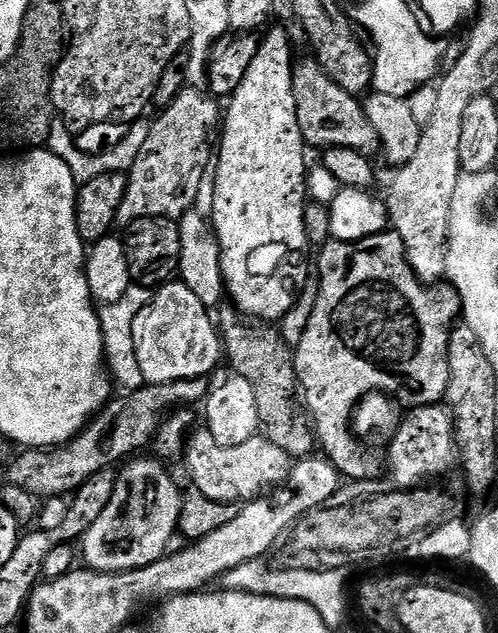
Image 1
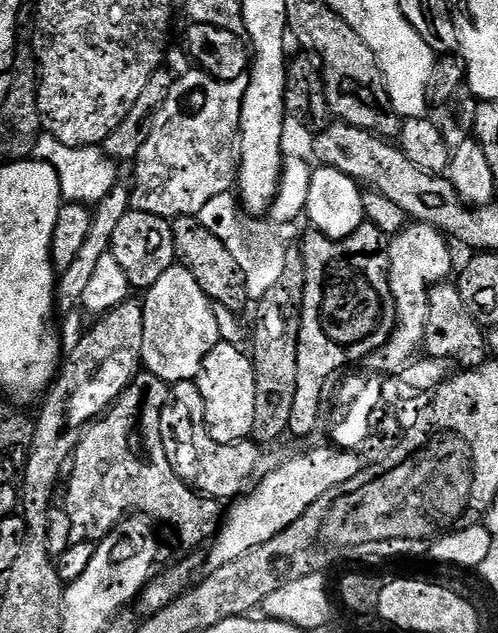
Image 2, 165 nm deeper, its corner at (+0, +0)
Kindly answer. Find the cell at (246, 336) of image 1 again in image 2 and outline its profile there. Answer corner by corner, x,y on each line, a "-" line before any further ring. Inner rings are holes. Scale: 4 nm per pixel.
178,216
171,221
176,258
183,268
194,274
194,282
202,286
213,304
221,304
228,309
240,310
244,303
249,303
247,294
246,274
238,266
237,259
214,234
202,226
195,216

